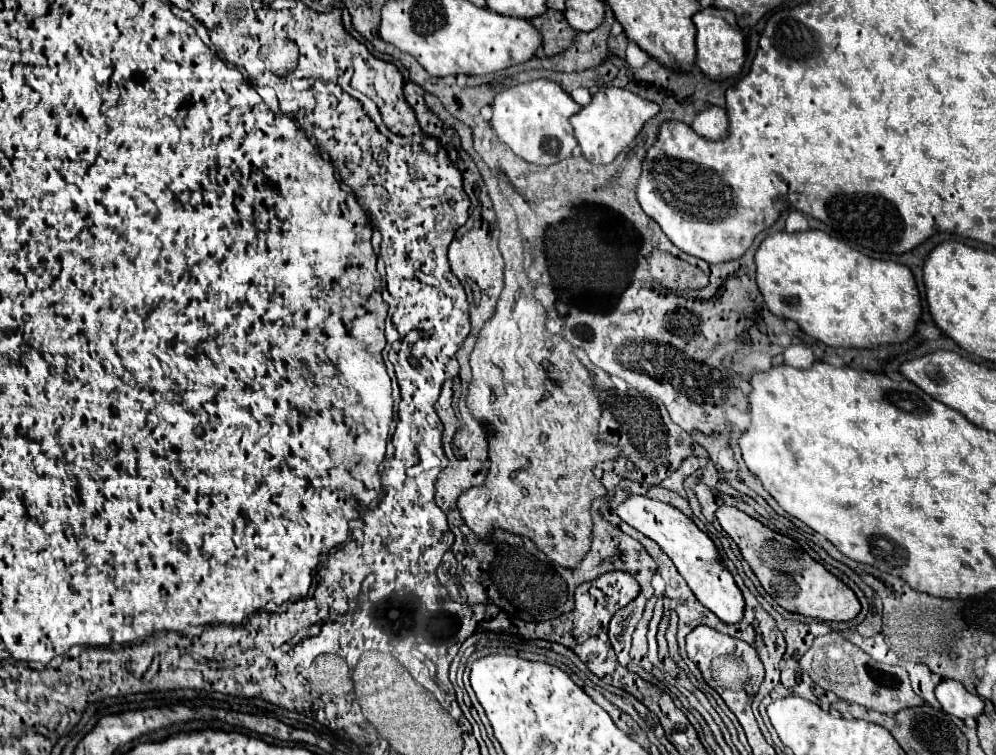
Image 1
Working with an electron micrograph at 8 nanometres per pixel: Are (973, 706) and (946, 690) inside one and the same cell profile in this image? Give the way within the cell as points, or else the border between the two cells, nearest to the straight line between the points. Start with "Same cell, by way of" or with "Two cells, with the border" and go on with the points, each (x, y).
Same cell, by way of (958, 701)

